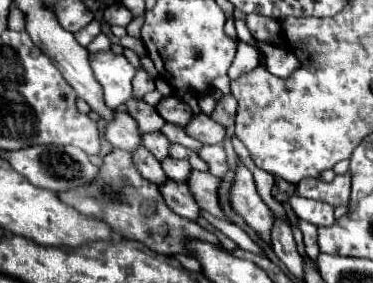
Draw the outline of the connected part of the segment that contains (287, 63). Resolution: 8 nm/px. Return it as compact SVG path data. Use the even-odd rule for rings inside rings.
M260 40L256 42L258 52L266 58L266 68L270 74L280 76L280 78L288 78L298 66L298 58L286 50L286 48L278 48L278 46L270 46L270 44L260 44Z

